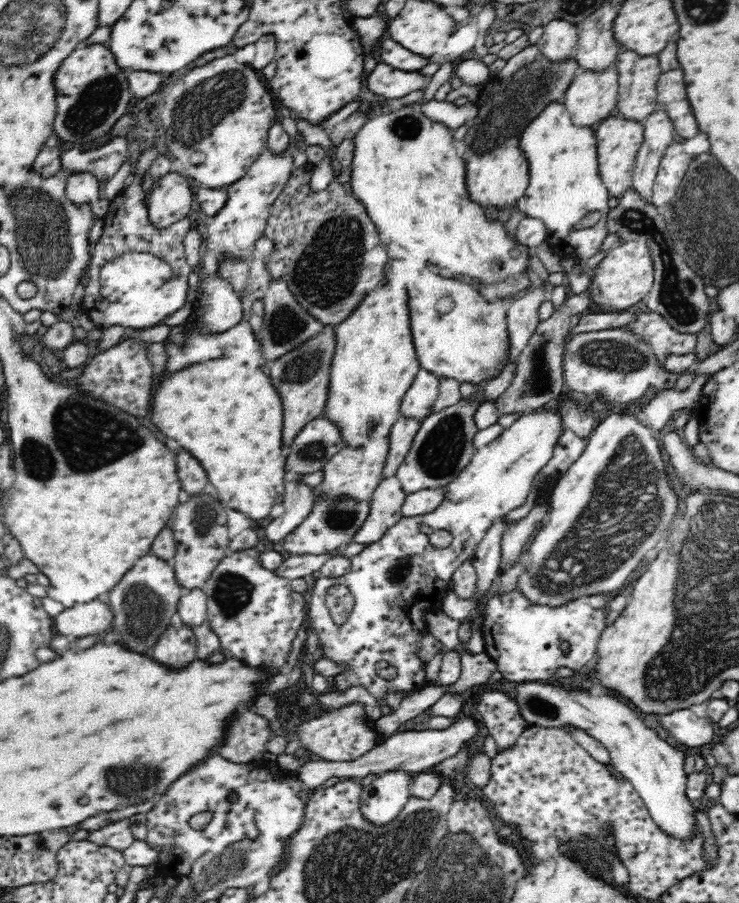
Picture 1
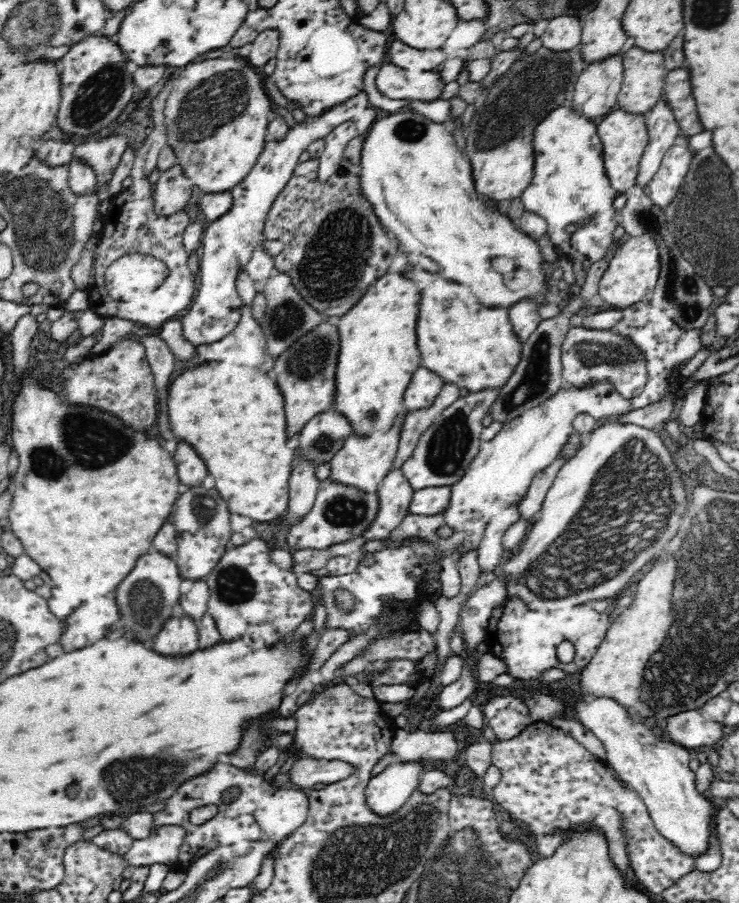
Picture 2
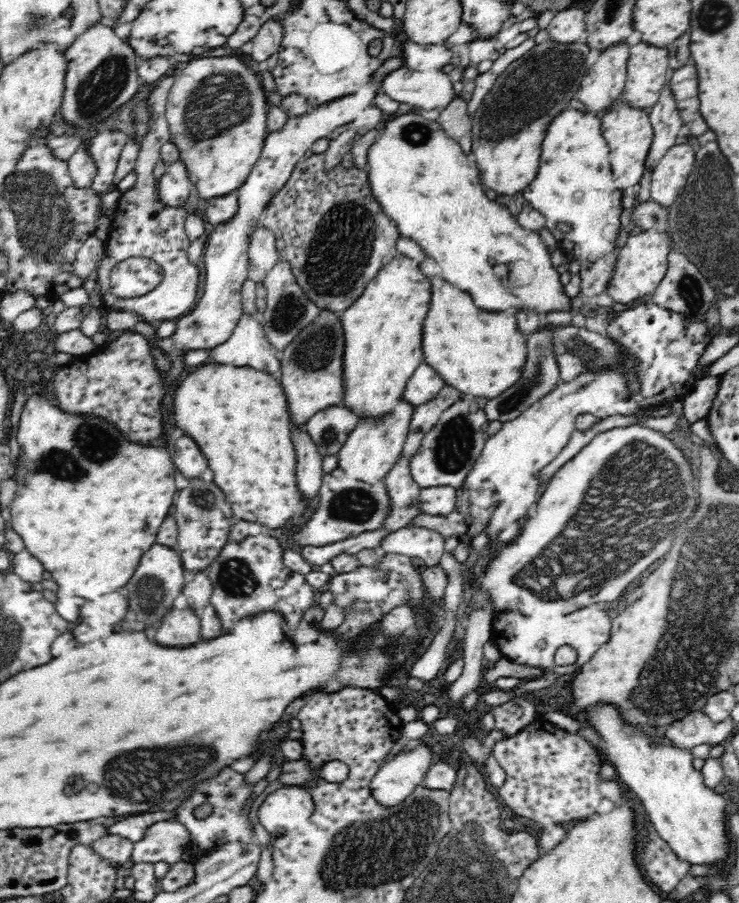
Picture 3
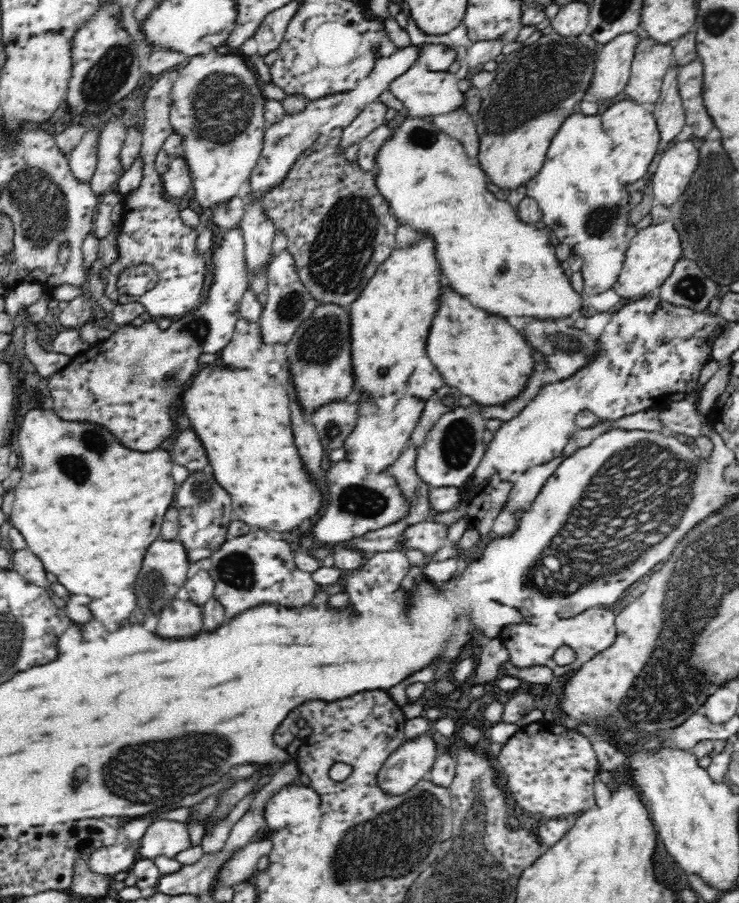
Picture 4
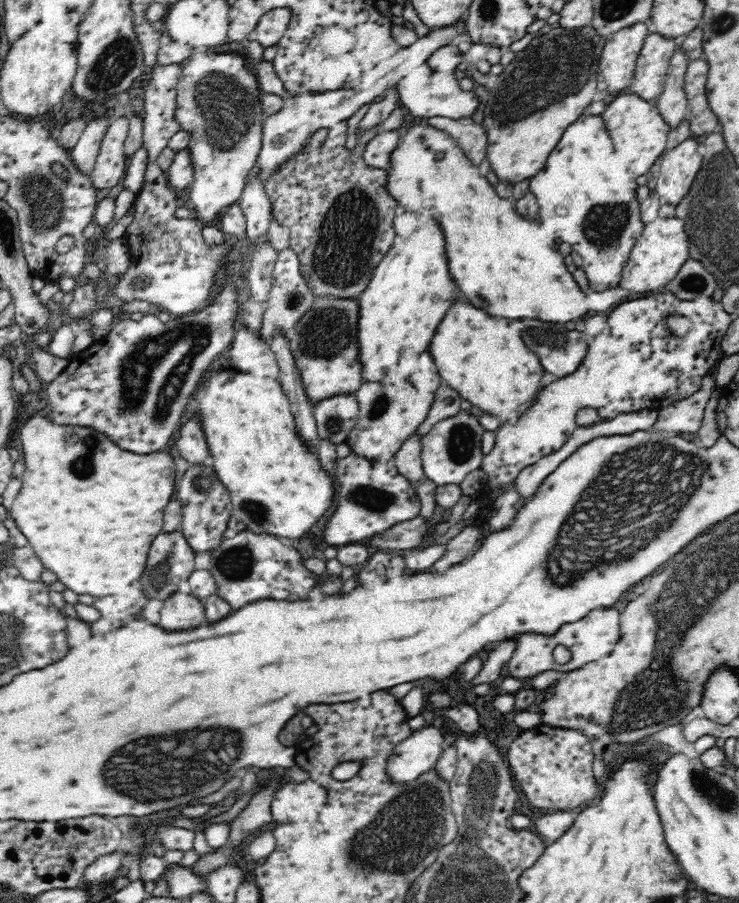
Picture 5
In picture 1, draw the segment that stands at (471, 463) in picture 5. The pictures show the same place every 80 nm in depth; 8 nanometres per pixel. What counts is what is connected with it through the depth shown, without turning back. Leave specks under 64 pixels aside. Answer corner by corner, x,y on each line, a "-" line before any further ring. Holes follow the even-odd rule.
517,361
509,362
496,378
490,380
477,401
464,401
463,398
455,405
432,412
421,422
418,432
410,444
408,454
402,460
402,464
398,466
395,474
404,494
408,496
408,494
414,494
414,492
426,490
426,488
436,490
436,488
445,487
460,474
475,453
472,440
474,440
474,434
478,432
478,428
472,417
474,410
483,400
495,401
501,394
504,394
512,384
513,376
516,376
516,369

